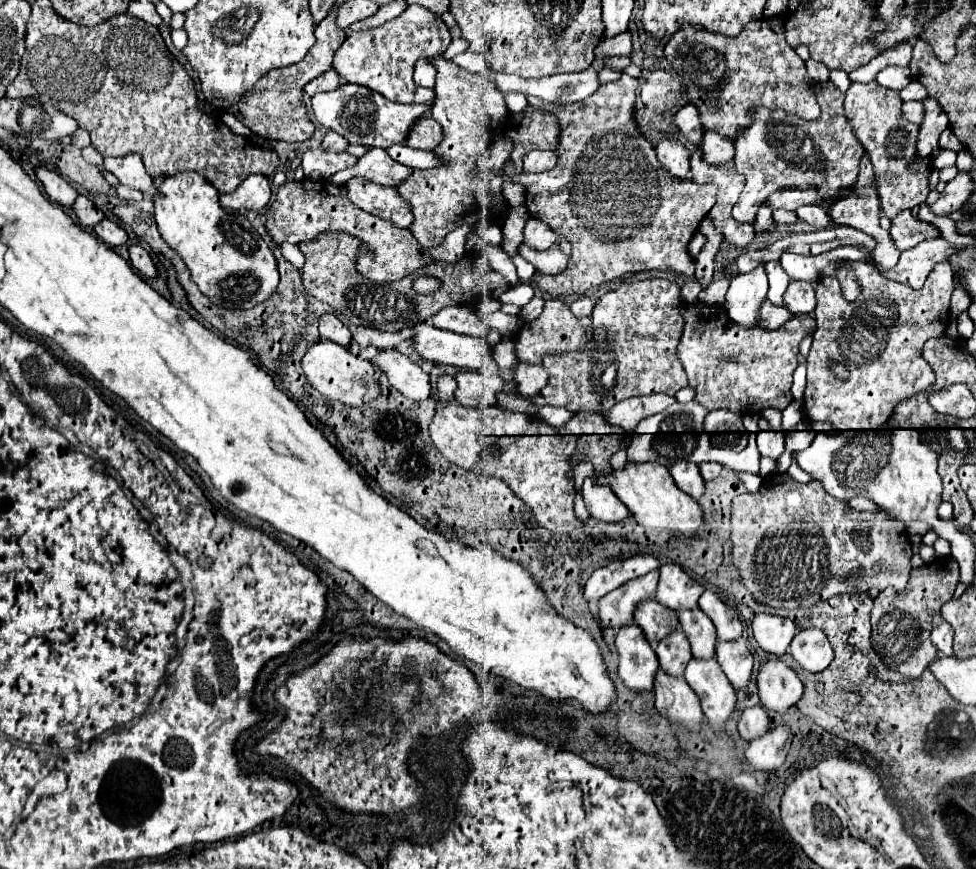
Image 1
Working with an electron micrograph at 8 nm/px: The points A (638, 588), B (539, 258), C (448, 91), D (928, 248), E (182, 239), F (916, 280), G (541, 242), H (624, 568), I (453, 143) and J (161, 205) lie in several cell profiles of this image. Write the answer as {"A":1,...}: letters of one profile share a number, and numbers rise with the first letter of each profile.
{"A":1,"B":2,"C":3,"D":4,"E":5,"F":4,"G":6,"H":7,"I":3,"J":5}

